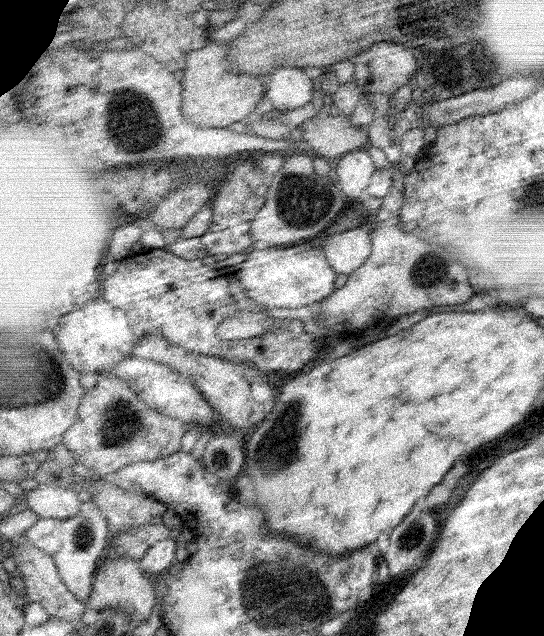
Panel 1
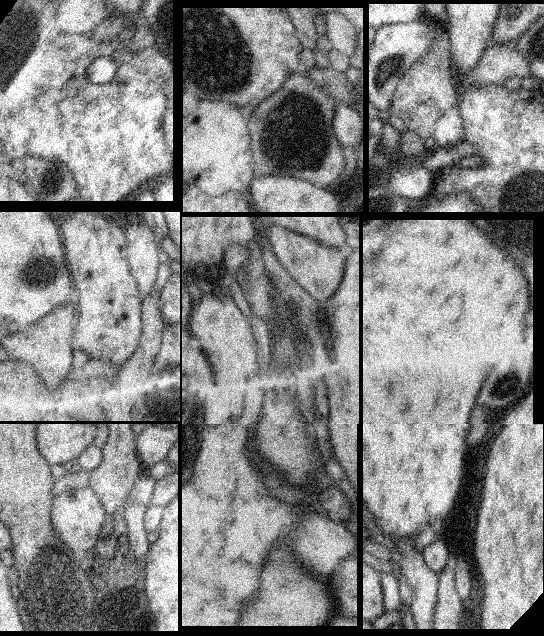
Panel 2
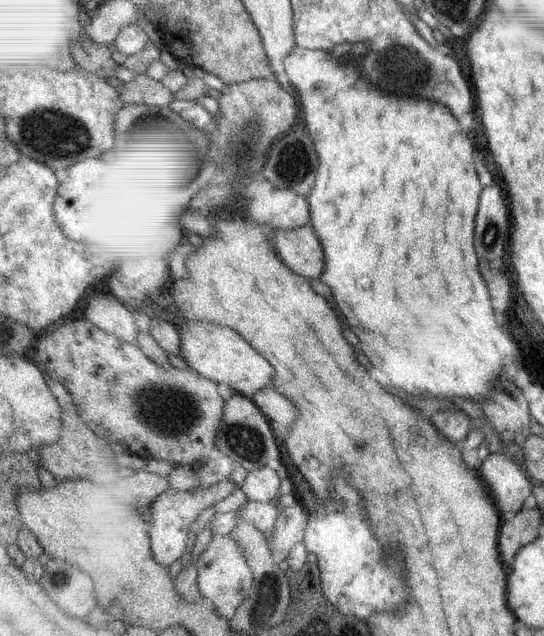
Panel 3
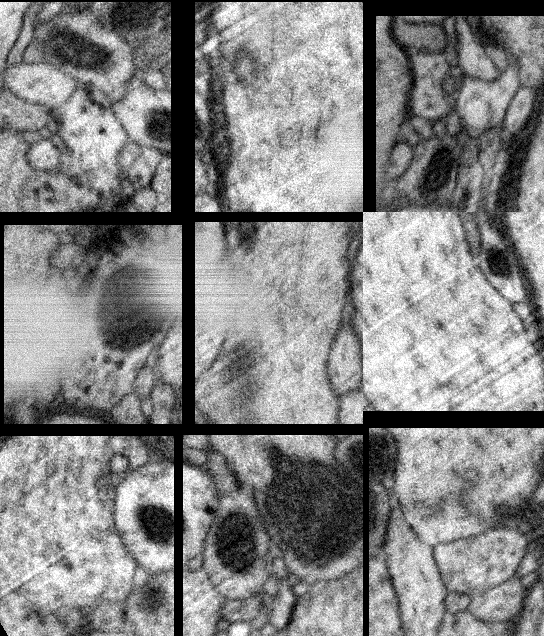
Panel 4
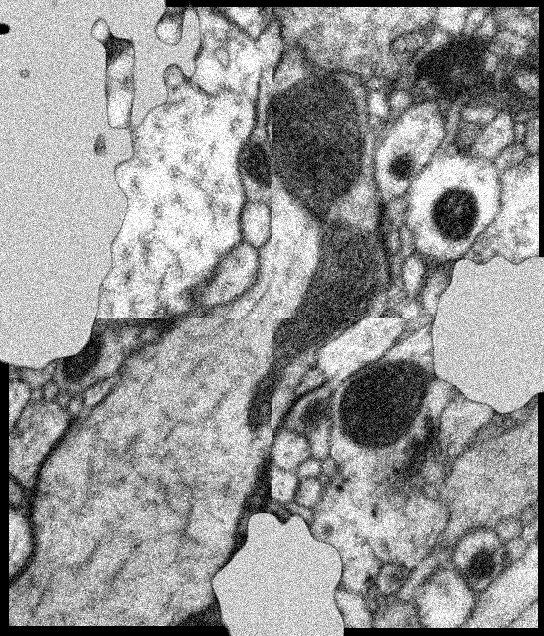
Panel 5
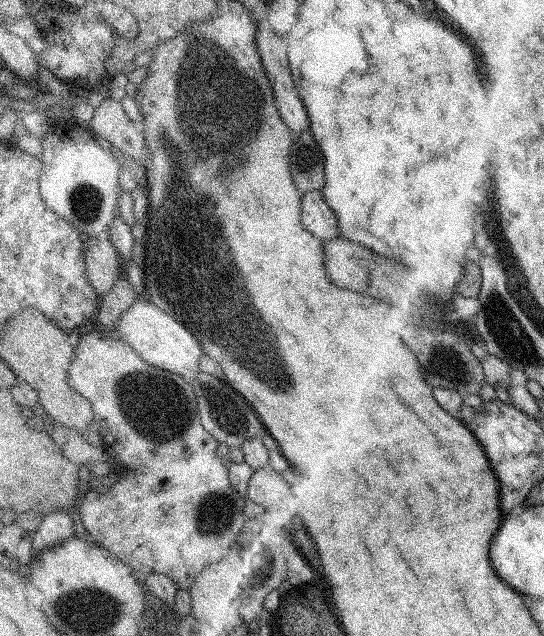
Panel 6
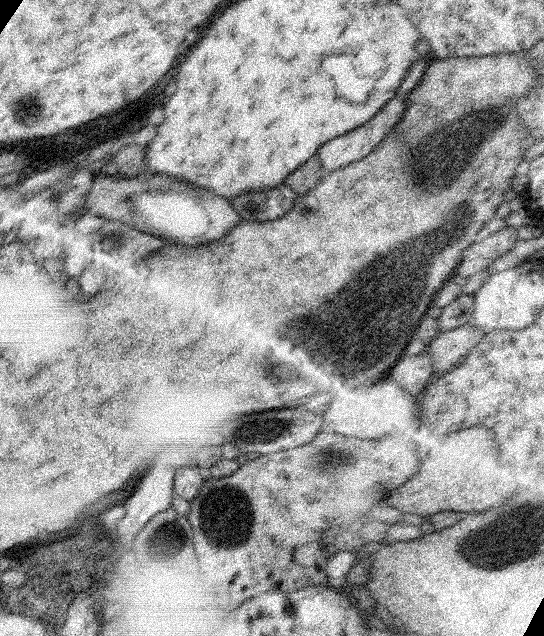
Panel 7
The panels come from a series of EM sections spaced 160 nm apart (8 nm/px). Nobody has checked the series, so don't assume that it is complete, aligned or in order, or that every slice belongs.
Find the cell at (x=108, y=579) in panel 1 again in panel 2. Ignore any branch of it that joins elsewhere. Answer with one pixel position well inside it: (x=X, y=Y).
(x=502, y=61)

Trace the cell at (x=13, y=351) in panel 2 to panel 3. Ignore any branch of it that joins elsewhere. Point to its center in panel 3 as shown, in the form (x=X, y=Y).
(x=79, y=452)

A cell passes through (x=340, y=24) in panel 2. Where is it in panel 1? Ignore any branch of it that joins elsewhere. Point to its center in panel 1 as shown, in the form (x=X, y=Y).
(x=48, y=501)

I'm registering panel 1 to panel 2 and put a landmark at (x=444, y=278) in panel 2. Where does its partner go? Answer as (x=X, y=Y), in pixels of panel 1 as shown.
(x=301, y=501)

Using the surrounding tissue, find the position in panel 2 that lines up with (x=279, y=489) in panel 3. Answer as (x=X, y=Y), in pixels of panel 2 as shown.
(x=162, y=456)

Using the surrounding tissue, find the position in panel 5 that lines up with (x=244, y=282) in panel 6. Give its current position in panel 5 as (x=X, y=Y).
(x=297, y=299)

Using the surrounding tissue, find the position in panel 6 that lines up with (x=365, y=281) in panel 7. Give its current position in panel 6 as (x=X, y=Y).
(x=206, y=223)

